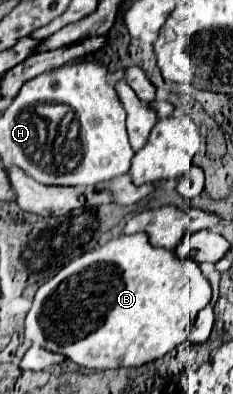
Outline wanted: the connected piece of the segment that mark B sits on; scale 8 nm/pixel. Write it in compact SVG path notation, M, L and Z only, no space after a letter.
M147 233L121 235L117 239L111 239L107 245L103 245L99 249L93 249L93 251L81 255L79 259L71 261L69 265L61 267L57 271L57 275L53 275L47 283L43 283L39 287L39 291L35 293L33 307L31 307L31 311L27 313L27 319L25 319L25 337L29 341L33 341L35 345L41 345L43 349L49 349L49 351L65 355L67 359L71 359L73 363L77 363L79 367L85 367L85 369L97 369L97 371L101 371L101 369L117 369L117 367L137 367L137 365L143 365L143 363L149 363L149 361L155 361L155 359L163 357L169 349L173 349L179 343L183 343L189 337L189 329L195 323L197 313L203 307L207 307L209 301L211 301L211 283L201 273L199 263L195 263L193 259L179 259L175 255L175 251L151 245Z

